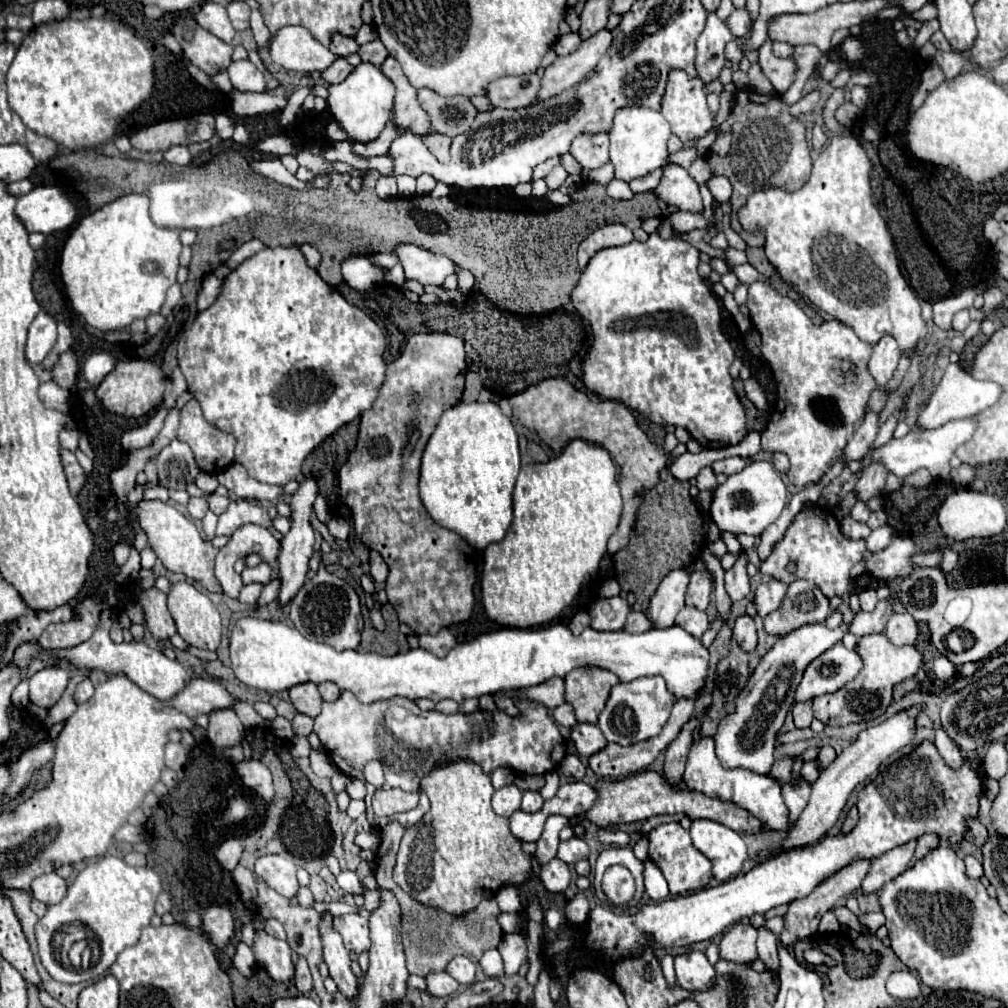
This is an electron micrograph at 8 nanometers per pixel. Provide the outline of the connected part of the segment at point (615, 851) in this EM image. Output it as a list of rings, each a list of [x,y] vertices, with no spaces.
[[[607,848],[607,850],[603,850],[603,852],[599,854],[597,864],[595,864],[595,880],[593,880],[595,896],[601,900],[603,906],[615,910],[615,906],[611,906],[611,904],[607,902],[607,898],[605,898],[605,894],[603,894],[603,890],[601,890],[601,876],[603,876],[603,872],[609,868],[609,864],[623,864],[623,866],[627,866],[627,868],[631,870],[631,874],[633,874],[635,880],[637,880],[637,892],[635,892],[635,898],[633,898],[633,900],[629,902],[629,906],[625,906],[625,908],[637,906],[639,900],[641,900],[643,894],[645,894],[645,886],[643,886],[643,868],[645,868],[645,866],[643,866],[643,860],[639,860],[639,858],[633,854],[631,848]]]

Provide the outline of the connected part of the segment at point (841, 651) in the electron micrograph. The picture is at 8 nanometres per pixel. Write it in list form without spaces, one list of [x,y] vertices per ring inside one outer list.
[[[835,644],[817,656],[809,668],[805,668],[805,674],[795,692],[795,702],[807,702],[821,694],[841,690],[861,672],[861,668],[863,662],[855,650],[847,650],[843,644]]]

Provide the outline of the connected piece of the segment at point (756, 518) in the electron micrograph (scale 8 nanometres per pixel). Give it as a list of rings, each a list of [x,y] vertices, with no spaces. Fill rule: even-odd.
[[[751,462],[747,464],[745,470],[729,476],[727,482],[715,490],[715,496],[711,502],[711,518],[723,532],[761,536],[763,530],[769,524],[773,524],[783,512],[785,500],[787,500],[787,490],[779,472],[773,468],[773,464]]]

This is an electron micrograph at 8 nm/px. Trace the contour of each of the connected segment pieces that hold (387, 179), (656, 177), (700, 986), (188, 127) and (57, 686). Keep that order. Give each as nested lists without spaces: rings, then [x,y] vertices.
[[[381,176],[377,182],[377,196],[381,198],[395,198],[397,196],[397,182],[395,176]]]
[[[657,168],[657,170],[649,172],[649,176],[631,180],[631,182],[629,182],[631,190],[633,190],[633,192],[649,192],[649,190],[653,190],[653,188],[659,184],[659,180],[661,180],[661,172],[663,172],[663,170]]]
[[[687,952],[675,956],[677,984],[685,990],[707,990],[715,984],[715,970],[703,952]]]
[[[197,114],[191,118],[165,120],[141,128],[131,136],[131,144],[141,152],[151,152],[151,150],[163,152],[177,144],[187,146],[193,142],[209,140],[213,132],[215,132],[215,118],[211,114]]]
[[[47,666],[29,678],[29,700],[37,706],[51,708],[65,692],[67,682],[69,682],[67,670]]]

